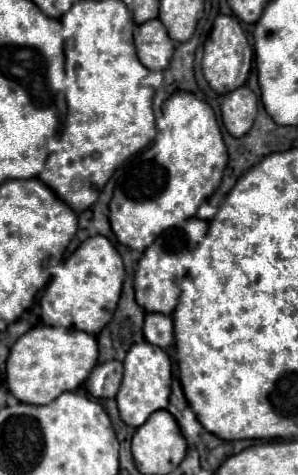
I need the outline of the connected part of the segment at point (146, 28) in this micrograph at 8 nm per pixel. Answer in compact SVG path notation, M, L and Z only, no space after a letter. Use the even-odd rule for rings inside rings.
M160 19L142 23L136 31L134 43L144 67L150 71L164 71L168 67L174 53L174 41L168 37L166 27Z

